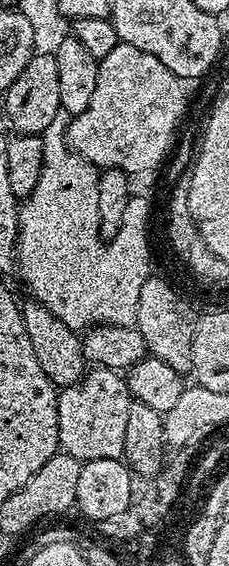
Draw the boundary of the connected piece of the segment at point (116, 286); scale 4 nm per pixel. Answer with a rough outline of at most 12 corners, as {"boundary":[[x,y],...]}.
{"boundary":[[42,132],[17,276],[60,323],[128,325],[132,247],[105,241],[99,170]]}

